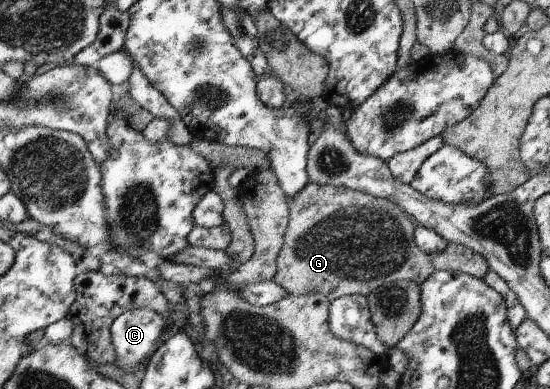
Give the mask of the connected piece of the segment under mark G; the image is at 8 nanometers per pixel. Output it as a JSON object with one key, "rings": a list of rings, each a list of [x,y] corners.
{"rings":[[[309,182],[299,194],[288,199],[289,221],[285,241],[276,259],[276,272],[272,279],[289,294],[304,296],[309,293],[325,294],[336,300],[345,296],[365,296],[391,282],[407,280],[421,285],[436,272],[461,272],[483,279],[488,273],[488,260],[472,248],[450,243],[445,253],[426,254],[415,240],[412,217],[399,204],[385,197],[353,188],[320,185]]]}

